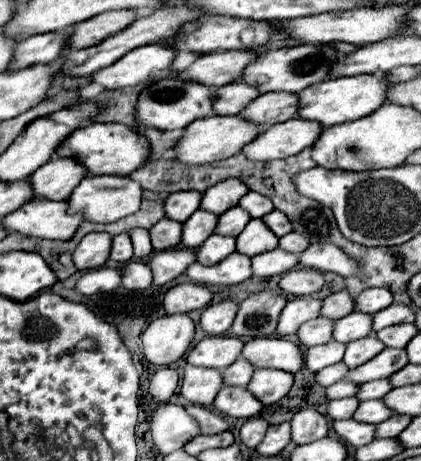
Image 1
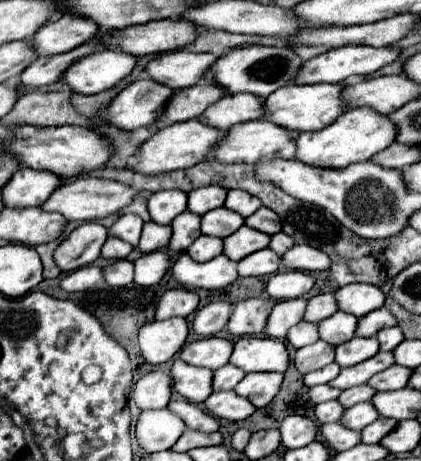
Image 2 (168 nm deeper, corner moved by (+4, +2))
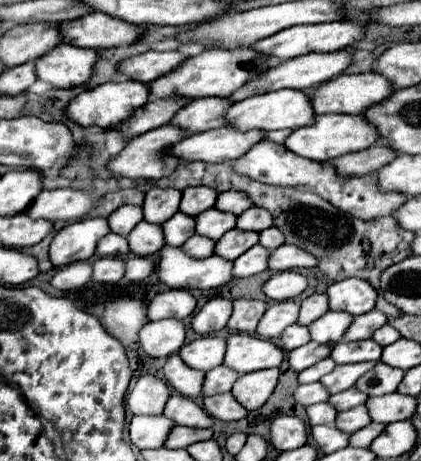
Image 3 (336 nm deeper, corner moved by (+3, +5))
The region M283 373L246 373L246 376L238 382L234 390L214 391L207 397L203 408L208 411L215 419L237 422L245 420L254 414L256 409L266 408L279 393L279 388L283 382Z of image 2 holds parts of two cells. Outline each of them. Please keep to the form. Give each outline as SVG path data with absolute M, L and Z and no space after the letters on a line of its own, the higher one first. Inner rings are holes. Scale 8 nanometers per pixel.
M246 373L246 376L238 382L234 390L239 396L242 396L242 398L250 400L251 404L256 406L256 409L266 408L270 405L277 393L279 393L279 388L281 388L283 382L283 376L283 373Z
M235 390L214 391L207 397L203 408L215 419L237 422L254 414L256 406L247 398L239 396Z

